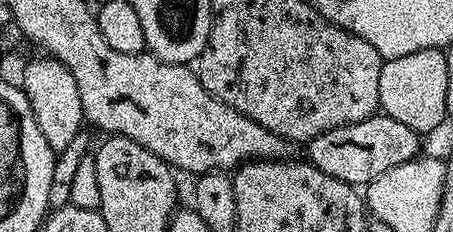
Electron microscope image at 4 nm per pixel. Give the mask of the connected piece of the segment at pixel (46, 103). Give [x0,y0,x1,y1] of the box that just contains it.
[21,55,84,151]

